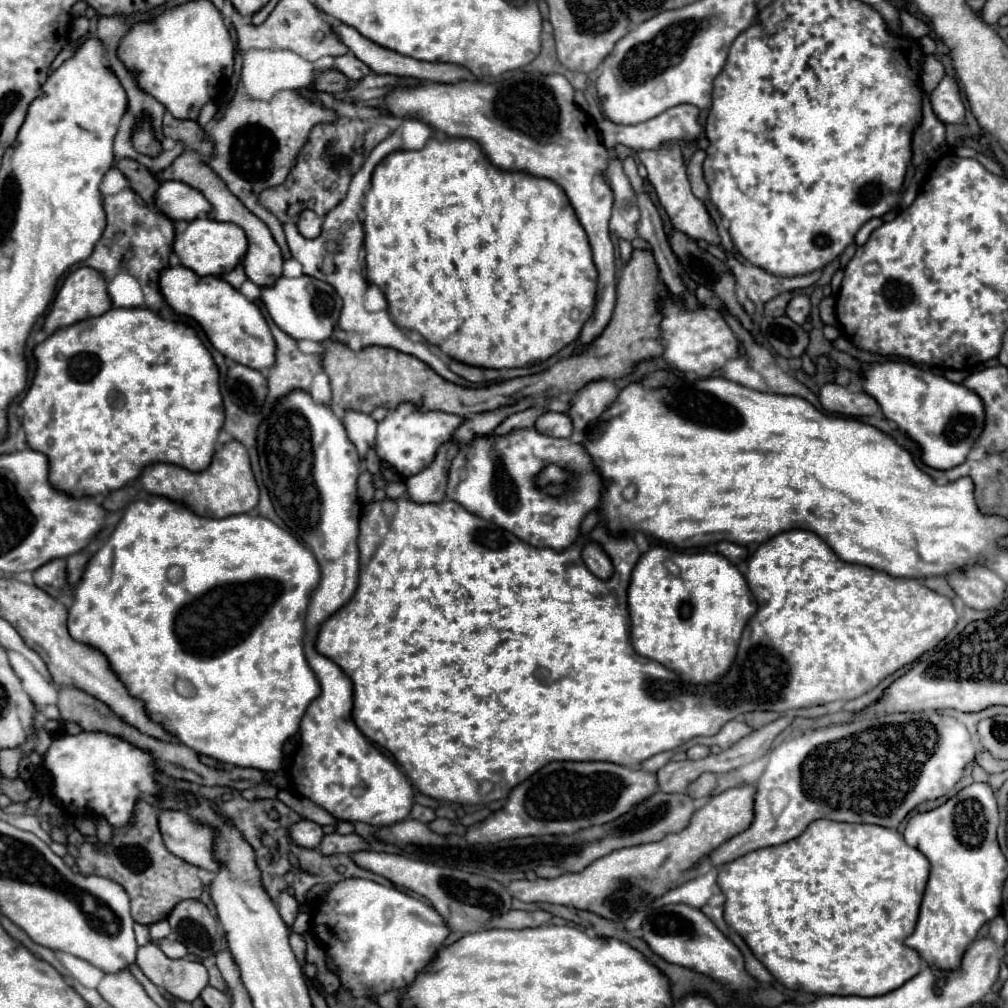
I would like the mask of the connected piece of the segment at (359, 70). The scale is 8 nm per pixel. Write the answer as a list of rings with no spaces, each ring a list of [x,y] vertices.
[[[353,53],[341,55],[339,59],[335,59],[335,63],[337,63],[337,69],[339,69],[341,73],[345,73],[351,81],[359,81],[359,79],[363,79],[365,75],[371,73],[371,69],[369,69],[363,61],[359,61]]]

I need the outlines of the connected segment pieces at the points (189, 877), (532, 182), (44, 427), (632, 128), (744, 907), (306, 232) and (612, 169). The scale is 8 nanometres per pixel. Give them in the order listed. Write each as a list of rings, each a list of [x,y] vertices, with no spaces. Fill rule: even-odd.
[[[139,799],[135,803],[133,817],[129,825],[113,829],[109,843],[83,843],[79,847],[77,867],[85,875],[103,875],[121,883],[131,897],[131,915],[141,925],[151,925],[167,919],[171,909],[183,899],[199,899],[203,893],[203,883],[199,881],[199,869],[181,861],[165,849],[161,833],[157,829],[157,813],[151,803]]]
[[[431,137],[425,145],[425,149],[419,149],[419,151],[393,151],[389,153],[373,171],[373,181],[371,181],[371,189],[369,193],[365,195],[365,221],[363,221],[363,229],[365,229],[365,251],[367,251],[367,257],[365,257],[365,263],[367,263],[367,281],[381,287],[385,297],[387,297],[387,303],[389,303],[389,313],[393,317],[393,321],[397,321],[397,325],[401,325],[403,329],[411,329],[411,331],[417,331],[427,343],[431,345],[437,345],[443,353],[447,353],[451,359],[459,359],[467,365],[475,365],[475,367],[489,367],[489,369],[505,369],[505,367],[525,367],[525,365],[531,365],[535,361],[545,361],[549,359],[551,355],[555,355],[557,351],[561,351],[565,345],[573,343],[577,339],[577,335],[581,333],[581,327],[583,323],[591,317],[593,313],[593,307],[595,307],[595,287],[597,287],[597,269],[593,265],[593,257],[591,257],[591,247],[589,247],[589,241],[587,241],[587,233],[585,229],[581,227],[577,215],[575,215],[575,209],[571,207],[565,191],[551,179],[545,179],[545,177],[533,177],[529,173],[523,173],[523,171],[503,171],[503,169],[497,169],[487,157],[485,153],[481,151],[481,145],[473,139],[459,139],[459,137],[445,137],[445,139],[437,139],[437,137]]]
[[[79,267],[69,273],[45,317],[45,331],[55,333],[35,347],[37,373],[21,401],[25,411],[23,431],[29,447],[49,457],[51,485],[75,497],[95,497],[121,489],[153,463],[173,463],[189,471],[205,471],[225,421],[219,369],[197,331],[183,321],[165,321],[147,307],[111,307],[107,281],[99,271]]]
[[[675,105],[671,109],[667,109],[665,113],[649,119],[649,121],[643,121],[643,123],[637,123],[637,125],[615,125],[611,123],[609,119],[603,119],[603,123],[599,123],[599,133],[601,133],[601,139],[603,139],[603,145],[607,149],[615,147],[615,145],[625,145],[629,149],[659,149],[663,145],[669,145],[673,141],[695,141],[699,135],[701,135],[703,127],[699,125],[699,107],[695,105]]]
[[[819,819],[819,821],[813,821],[803,831],[803,835],[799,835],[793,841],[775,845],[775,847],[757,849],[757,851],[751,851],[751,853],[743,855],[731,863],[721,865],[719,875],[717,875],[717,885],[721,887],[721,891],[725,895],[725,921],[745,939],[745,943],[753,951],[753,955],[769,969],[769,973],[781,985],[785,985],[787,989],[793,989],[793,991],[807,991],[807,993],[815,995],[879,997],[879,995],[885,995],[889,991],[895,991],[905,981],[915,977],[921,969],[921,963],[923,963],[921,957],[913,949],[905,947],[903,941],[915,929],[919,905],[921,905],[923,891],[927,885],[927,877],[929,877],[927,857],[919,849],[909,847],[899,831],[885,829],[879,825],[837,823],[837,821],[829,821],[829,819]]]
[[[305,211],[305,213],[301,213],[301,217],[299,217],[299,221],[297,221],[297,227],[299,227],[299,233],[303,235],[303,237],[309,237],[309,239],[313,239],[313,237],[317,237],[319,233],[321,233],[321,225],[323,225],[323,219],[321,217],[317,217],[313,211]]]
[[[611,159],[607,167],[607,183],[615,193],[613,217],[611,217],[611,231],[625,241],[633,241],[637,237],[637,223],[639,223],[639,209],[633,201],[633,189],[623,173],[619,159]]]

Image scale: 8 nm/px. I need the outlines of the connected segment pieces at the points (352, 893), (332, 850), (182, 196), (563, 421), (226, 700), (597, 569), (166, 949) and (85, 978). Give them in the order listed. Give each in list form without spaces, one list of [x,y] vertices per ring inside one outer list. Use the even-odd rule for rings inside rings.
[[[343,879],[327,889],[313,915],[313,933],[323,943],[331,963],[337,967],[341,985],[353,997],[369,997],[411,985],[451,931],[433,907],[395,887],[385,887],[369,879]]]
[[[331,833],[331,835],[325,835],[319,845],[319,851],[325,855],[355,853],[355,851],[363,851],[363,849],[369,849],[369,845],[357,833],[351,833],[351,835]]]
[[[181,181],[161,183],[155,205],[173,221],[193,221],[211,213],[211,203],[203,197],[203,193]]]
[[[543,413],[537,423],[535,429],[539,433],[551,435],[551,437],[571,437],[573,431],[573,421],[567,413]]]
[[[153,495],[147,501],[133,501],[131,505],[127,505],[123,519],[117,523],[115,533],[89,559],[83,579],[75,589],[73,607],[69,609],[69,633],[73,639],[81,643],[101,649],[101,653],[109,657],[109,663],[119,673],[119,677],[127,683],[127,689],[135,697],[141,697],[145,701],[153,721],[161,721],[161,725],[165,725],[169,733],[173,733],[183,745],[191,747],[195,753],[209,755],[229,765],[253,767],[259,771],[279,771],[283,767],[283,743],[287,741],[289,735],[297,733],[299,721],[307,705],[321,693],[319,681],[311,671],[303,653],[305,613],[311,591],[317,587],[317,583],[319,583],[319,565],[313,553],[303,543],[299,543],[291,533],[275,525],[271,519],[247,513],[223,519],[199,517],[183,503],[175,503],[167,497]],[[179,679],[185,679],[193,685],[195,695],[191,699],[183,697],[177,691]]]
[[[587,543],[581,551],[581,557],[585,561],[585,565],[589,567],[589,571],[595,575],[595,577],[601,577],[601,579],[609,579],[611,573],[613,573],[613,563],[609,559],[609,555],[601,549],[599,543]]]
[[[165,937],[165,939],[157,941],[157,943],[159,943],[161,951],[163,951],[167,957],[181,959],[181,957],[185,957],[185,955],[187,955],[187,949],[185,949],[185,945],[181,945],[181,943],[179,943],[179,941],[175,941],[175,939],[169,939],[169,937]]]
[[[57,953],[57,957],[61,957],[61,963],[69,969],[69,973],[79,983],[83,983],[85,987],[95,987],[105,977],[105,973],[101,969],[97,969],[91,963],[87,963],[85,959],[79,959],[79,957],[69,955],[69,953]]]

